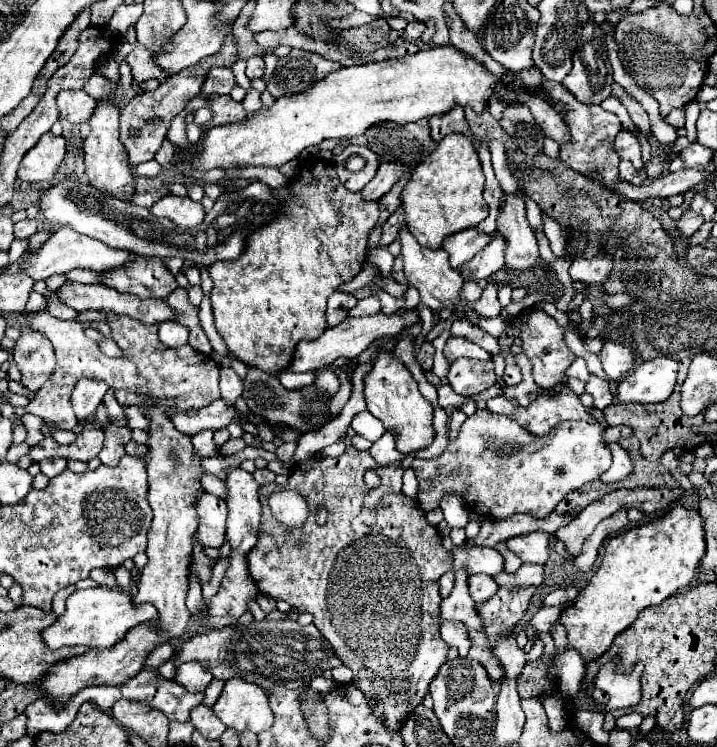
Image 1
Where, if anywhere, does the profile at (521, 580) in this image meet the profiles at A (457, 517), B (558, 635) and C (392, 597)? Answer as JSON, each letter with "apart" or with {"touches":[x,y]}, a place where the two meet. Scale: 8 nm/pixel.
{"A":"apart","B":"apart","C":"apart"}

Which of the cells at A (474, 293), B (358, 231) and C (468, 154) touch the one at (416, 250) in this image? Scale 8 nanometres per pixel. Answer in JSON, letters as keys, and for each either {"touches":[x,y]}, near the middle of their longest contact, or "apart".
{"A":{"touches":[462,295]},"B":"apart","C":{"touches":[418,241]}}

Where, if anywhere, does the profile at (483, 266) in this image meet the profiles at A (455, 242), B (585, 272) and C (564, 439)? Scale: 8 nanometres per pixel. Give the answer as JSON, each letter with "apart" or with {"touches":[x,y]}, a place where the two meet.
{"A":{"touches":[480,251]},"B":"apart","C":"apart"}

